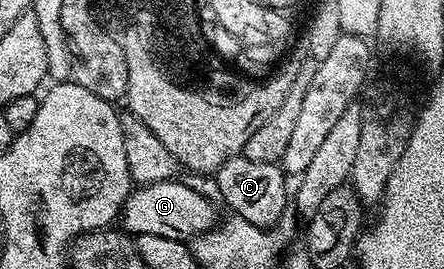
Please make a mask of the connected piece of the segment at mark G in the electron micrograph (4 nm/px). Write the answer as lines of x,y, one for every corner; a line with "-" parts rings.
183,180
154,182
148,186
136,185
123,205
121,226
131,236
169,236
169,240
190,243
216,225
215,205
212,199
198,194

